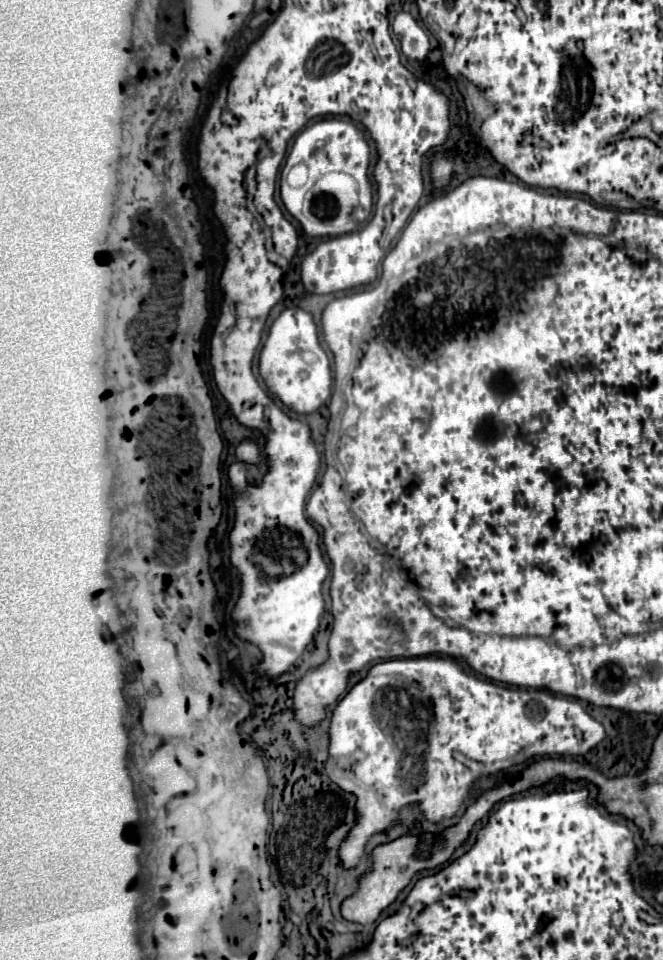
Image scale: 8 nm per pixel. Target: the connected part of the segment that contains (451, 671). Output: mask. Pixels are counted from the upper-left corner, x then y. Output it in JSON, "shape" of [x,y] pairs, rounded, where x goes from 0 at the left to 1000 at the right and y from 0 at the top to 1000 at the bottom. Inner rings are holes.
{"shape":[[[594,686],[594,689],[582,689],[582,691],[570,691],[564,693],[552,707],[546,707],[537,716],[531,716],[525,720],[525,724],[507,734],[504,739],[504,745],[501,745],[501,757],[498,757],[498,791],[492,795],[492,805],[495,809],[510,816],[519,824],[528,824],[540,830],[537,834],[537,859],[534,864],[528,866],[528,870],[522,872],[522,876],[516,878],[513,882],[513,895],[522,903],[534,903],[546,889],[549,889],[549,882],[552,882],[552,876],[564,870],[564,868],[573,868],[585,861],[594,859],[594,853],[597,853],[597,847],[600,847],[600,841],[612,839],[612,836],[621,836],[621,834],[630,834],[633,836],[633,843],[640,845],[640,851],[646,855],[667,855],[673,851],[685,851],[691,849],[697,843],[700,843],[700,832],[706,830],[706,822],[712,820],[712,814],[718,814],[721,809],[727,807],[745,807],[745,805],[754,805],[772,797],[778,797],[781,793],[796,793],[802,789],[814,789],[814,786],[878,786],[878,784],[887,784],[893,778],[899,778],[908,770],[911,770],[911,757],[893,749],[872,730],[866,728],[857,728],[857,726],[842,726],[830,720],[821,720],[821,718],[781,718],[781,716],[748,716],[751,711],[745,709],[736,709],[736,707],[724,707],[718,703],[706,703],[691,691],[685,691],[682,686]],[[597,705],[624,705],[621,711],[606,711],[603,707]]]}

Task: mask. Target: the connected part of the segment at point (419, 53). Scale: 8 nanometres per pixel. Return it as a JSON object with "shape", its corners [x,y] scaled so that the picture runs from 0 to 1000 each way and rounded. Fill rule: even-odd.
{"shape":[[[600,14],[591,26],[594,36],[606,45],[606,55],[618,61],[637,64],[649,53],[649,43],[637,26],[618,14]]]}

